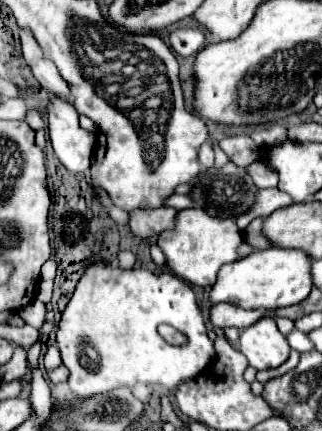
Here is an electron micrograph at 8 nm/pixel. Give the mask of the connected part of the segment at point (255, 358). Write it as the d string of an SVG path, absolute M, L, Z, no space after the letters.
M263 316L251 328L241 330L239 352L249 360L249 366L257 370L277 368L289 358L287 340L271 316Z

